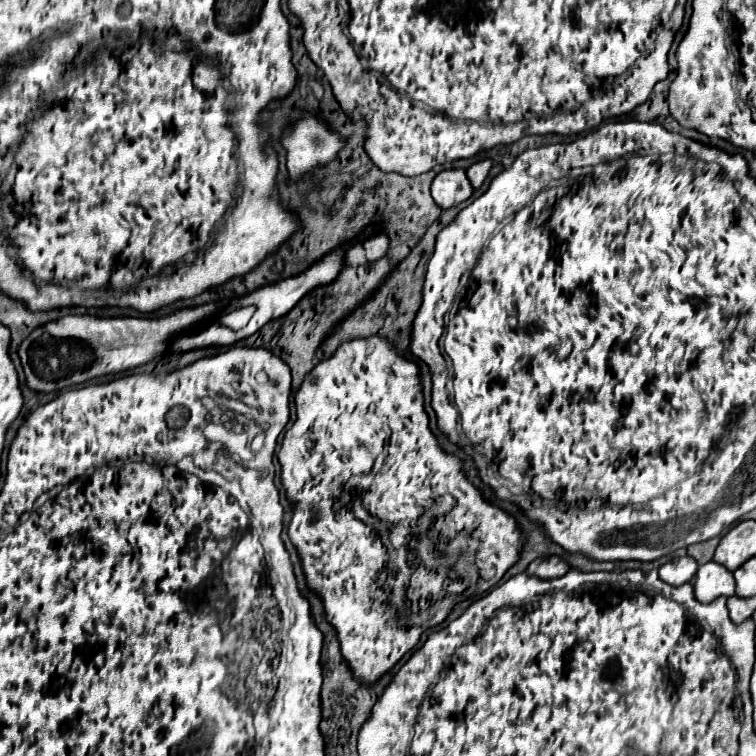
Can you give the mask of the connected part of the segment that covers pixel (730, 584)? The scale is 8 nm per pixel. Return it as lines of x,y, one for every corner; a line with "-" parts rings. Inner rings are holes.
710,560
708,564
702,564
692,580
694,584
694,594
700,602
708,604
718,596
732,596
736,590
734,584
734,576
732,572
728,572
728,568
714,564
714,560

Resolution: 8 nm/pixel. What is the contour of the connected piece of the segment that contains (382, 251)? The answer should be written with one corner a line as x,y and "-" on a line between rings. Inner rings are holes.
376,234
376,236
372,236
370,240
366,240
366,242
364,242
366,258
368,258
370,262
380,260
382,256
386,256
388,248
390,248
390,238
388,238
388,236
384,236
384,234

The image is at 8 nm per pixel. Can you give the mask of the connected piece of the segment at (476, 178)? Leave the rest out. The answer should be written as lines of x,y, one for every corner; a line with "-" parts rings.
484,158
484,160
474,162
474,164
466,170
466,172
468,172
468,178
470,178
470,182
472,182
474,188
480,188
480,186
482,186
482,182
486,180
490,168
492,168
492,160
490,160
490,158

